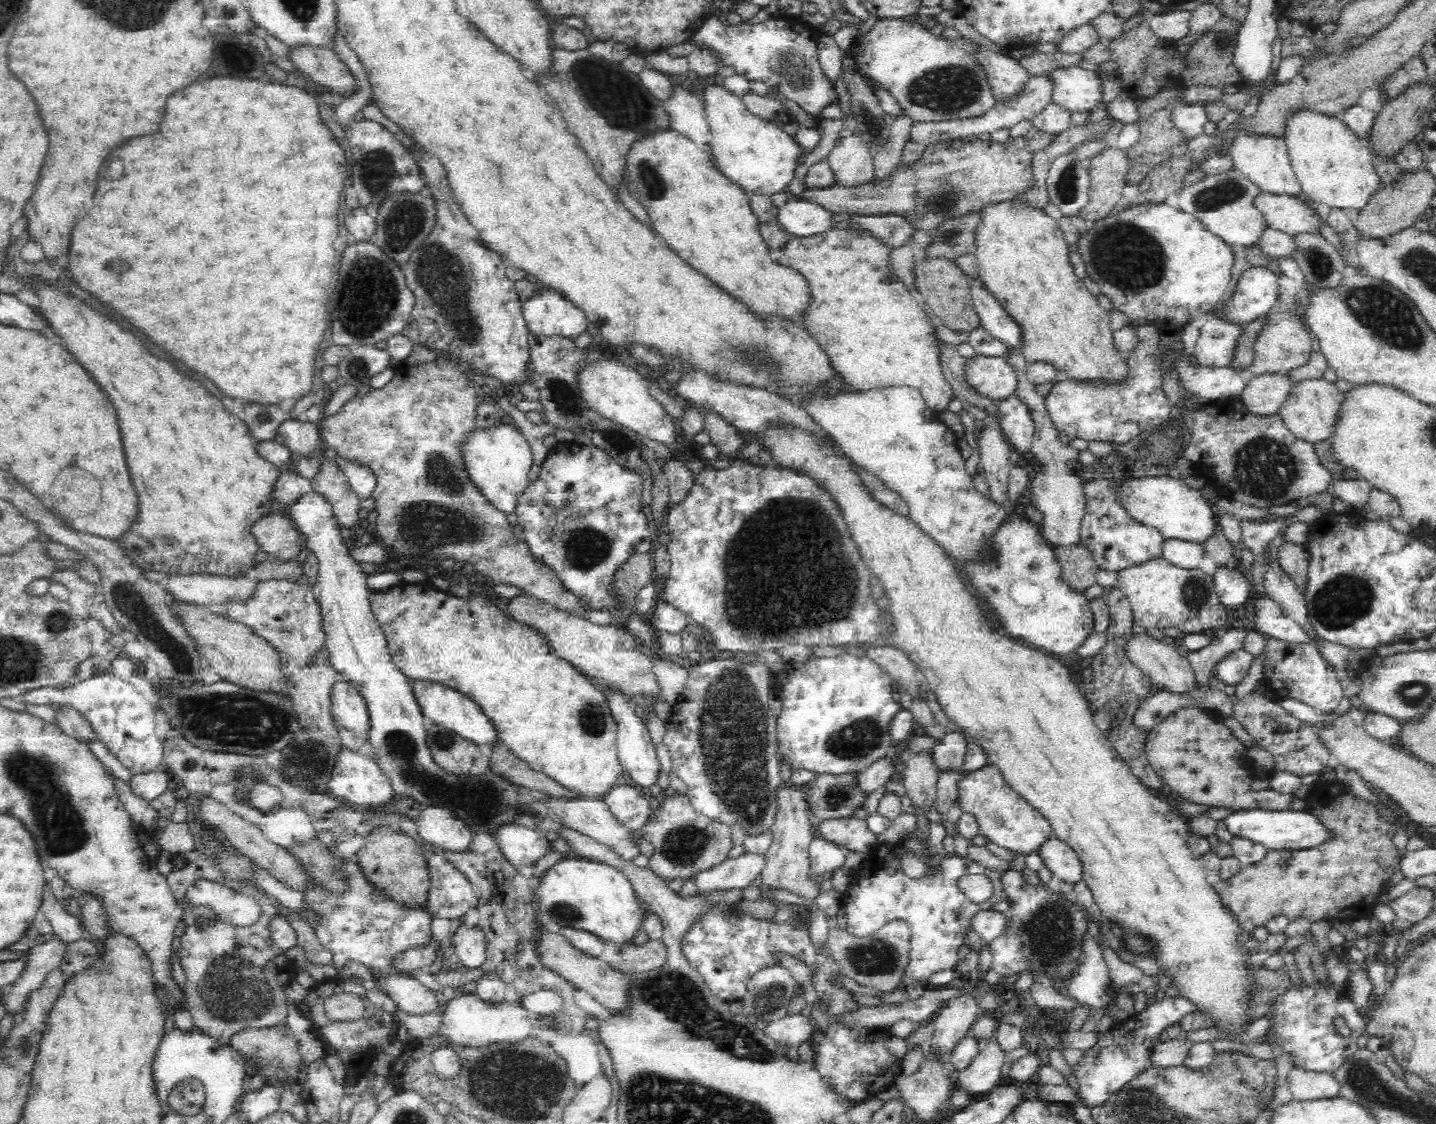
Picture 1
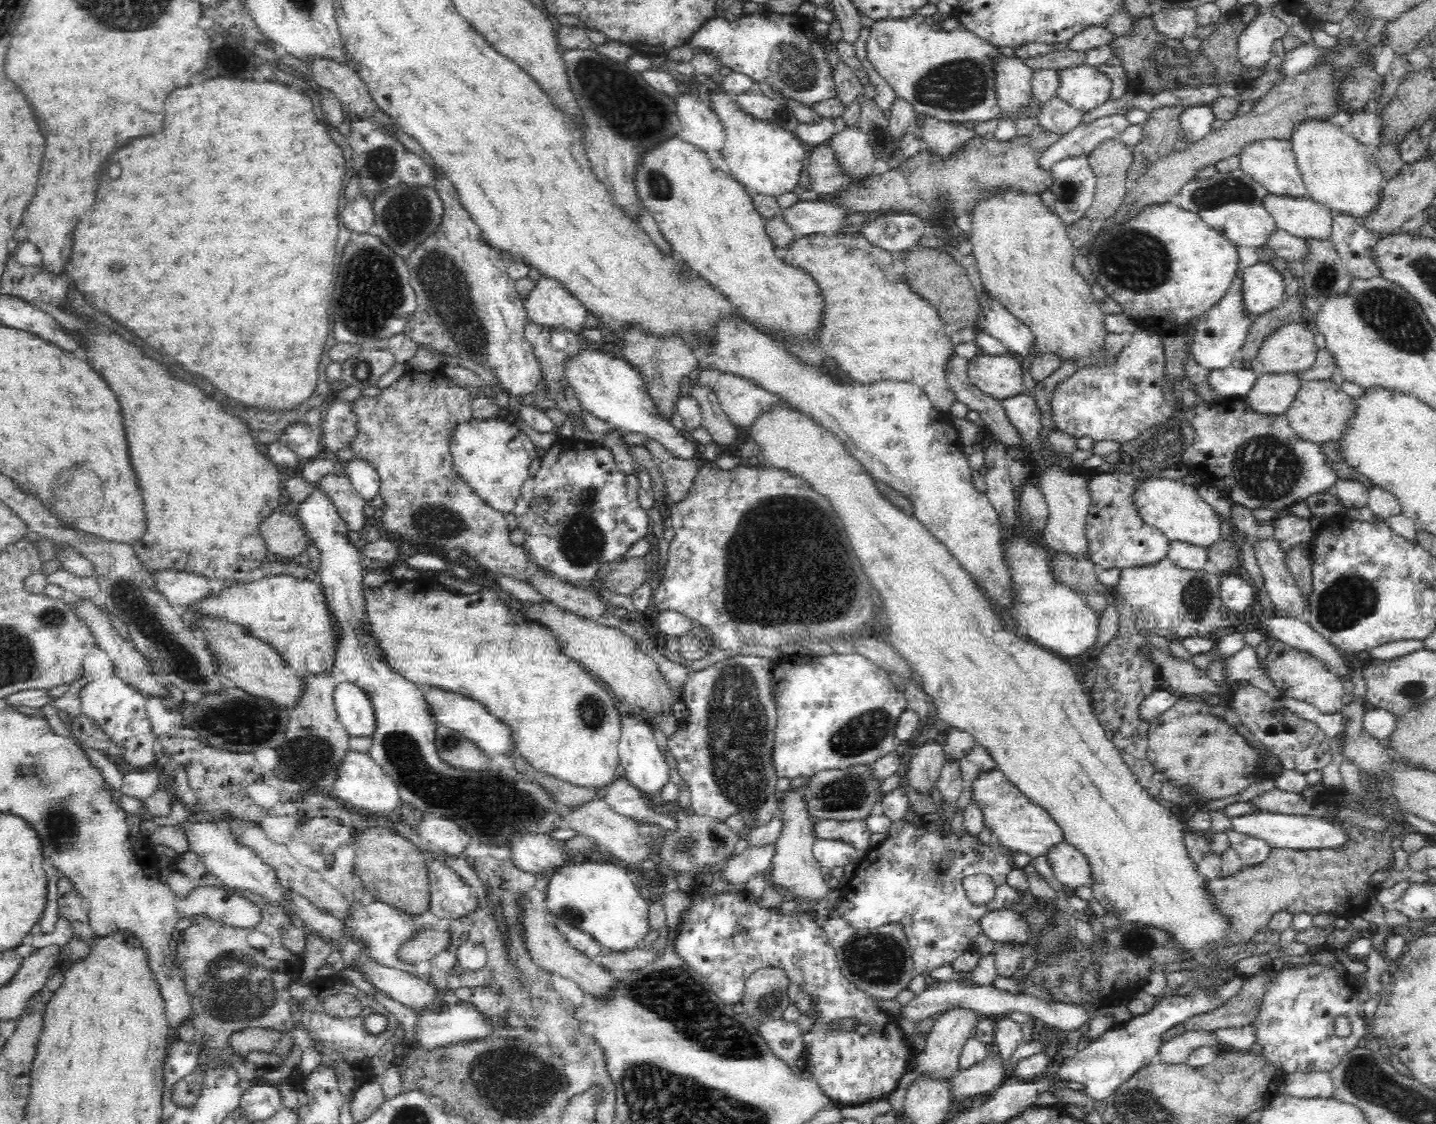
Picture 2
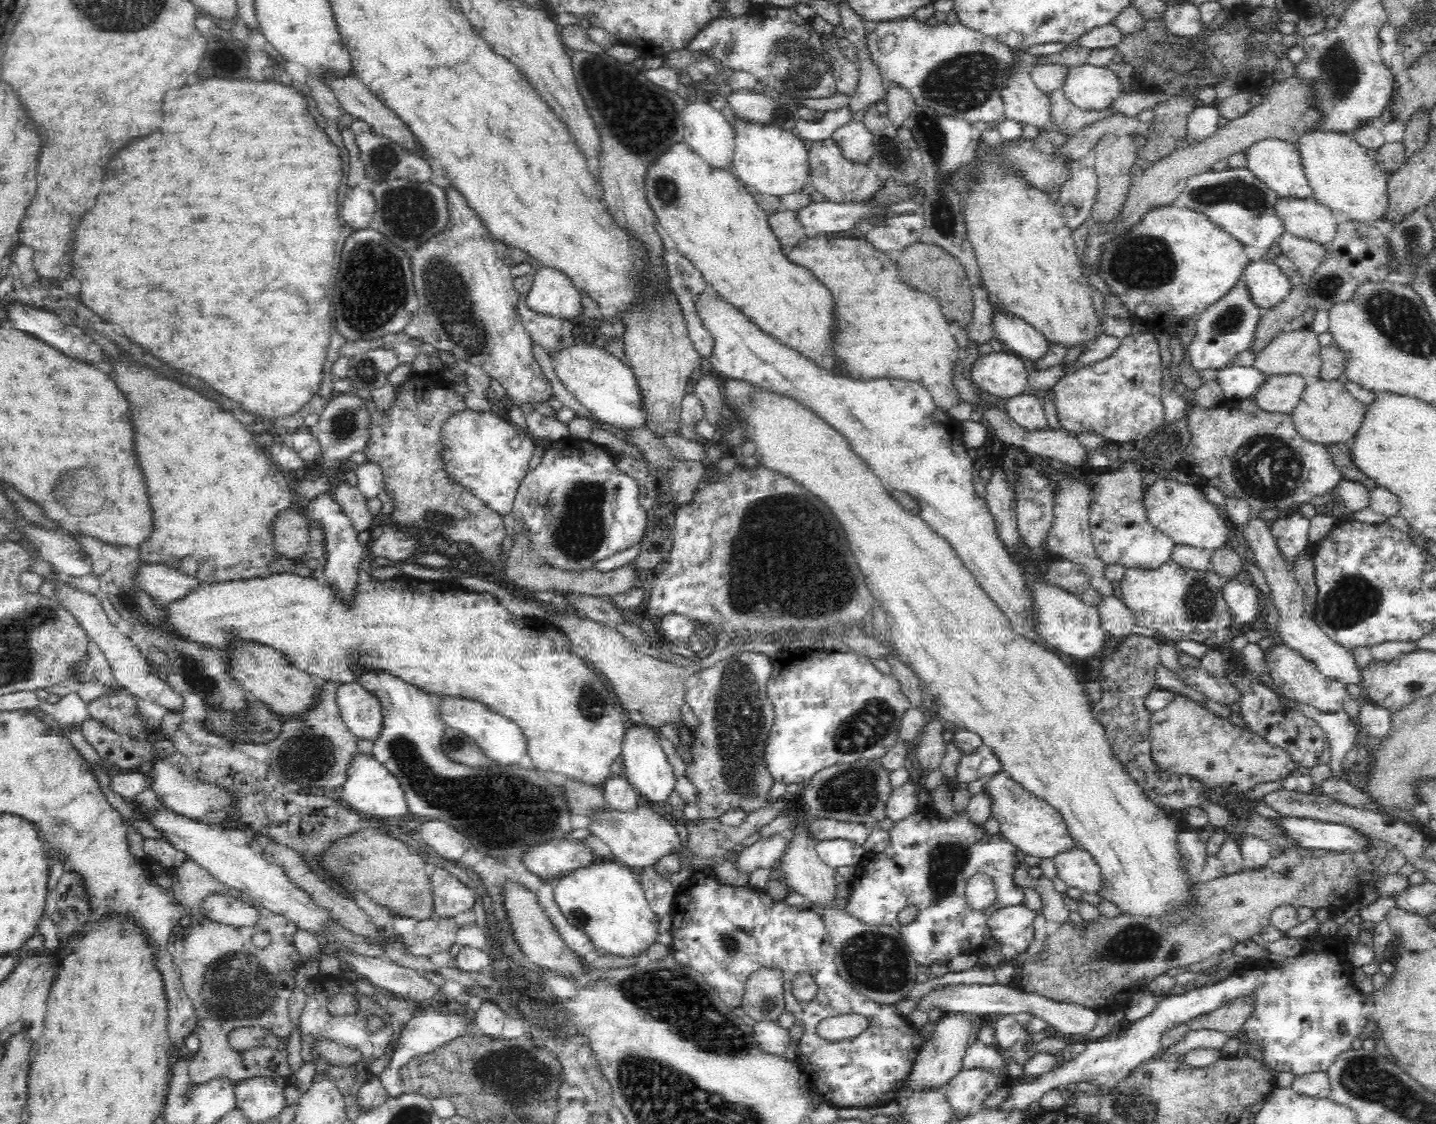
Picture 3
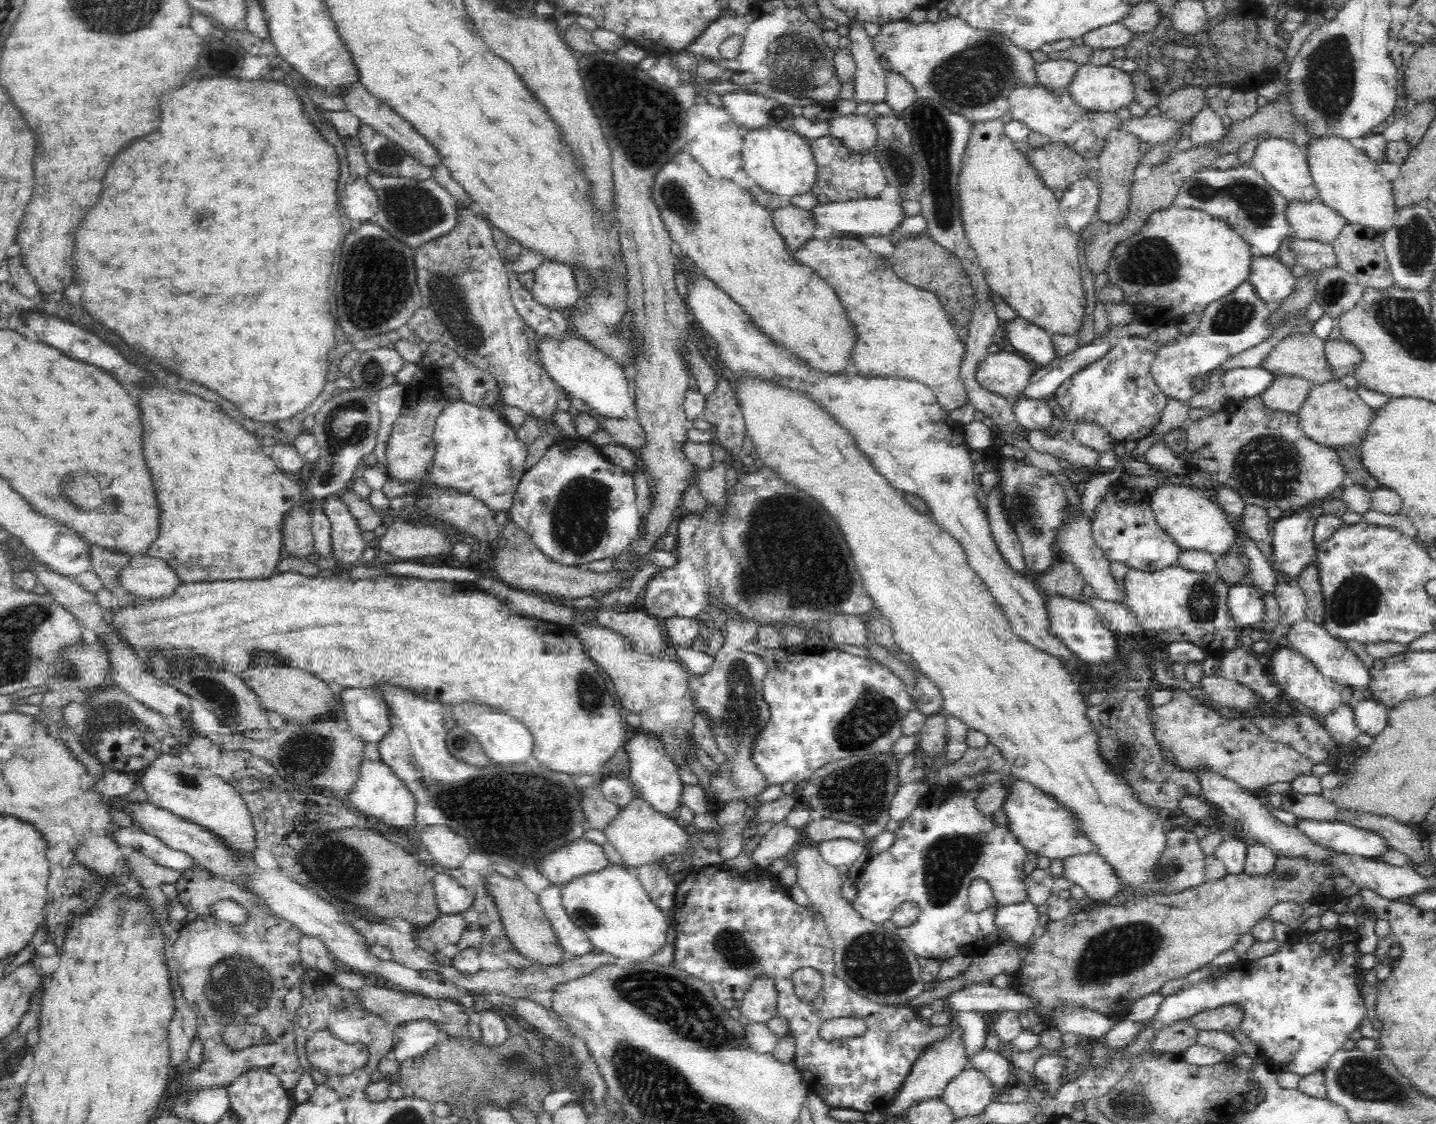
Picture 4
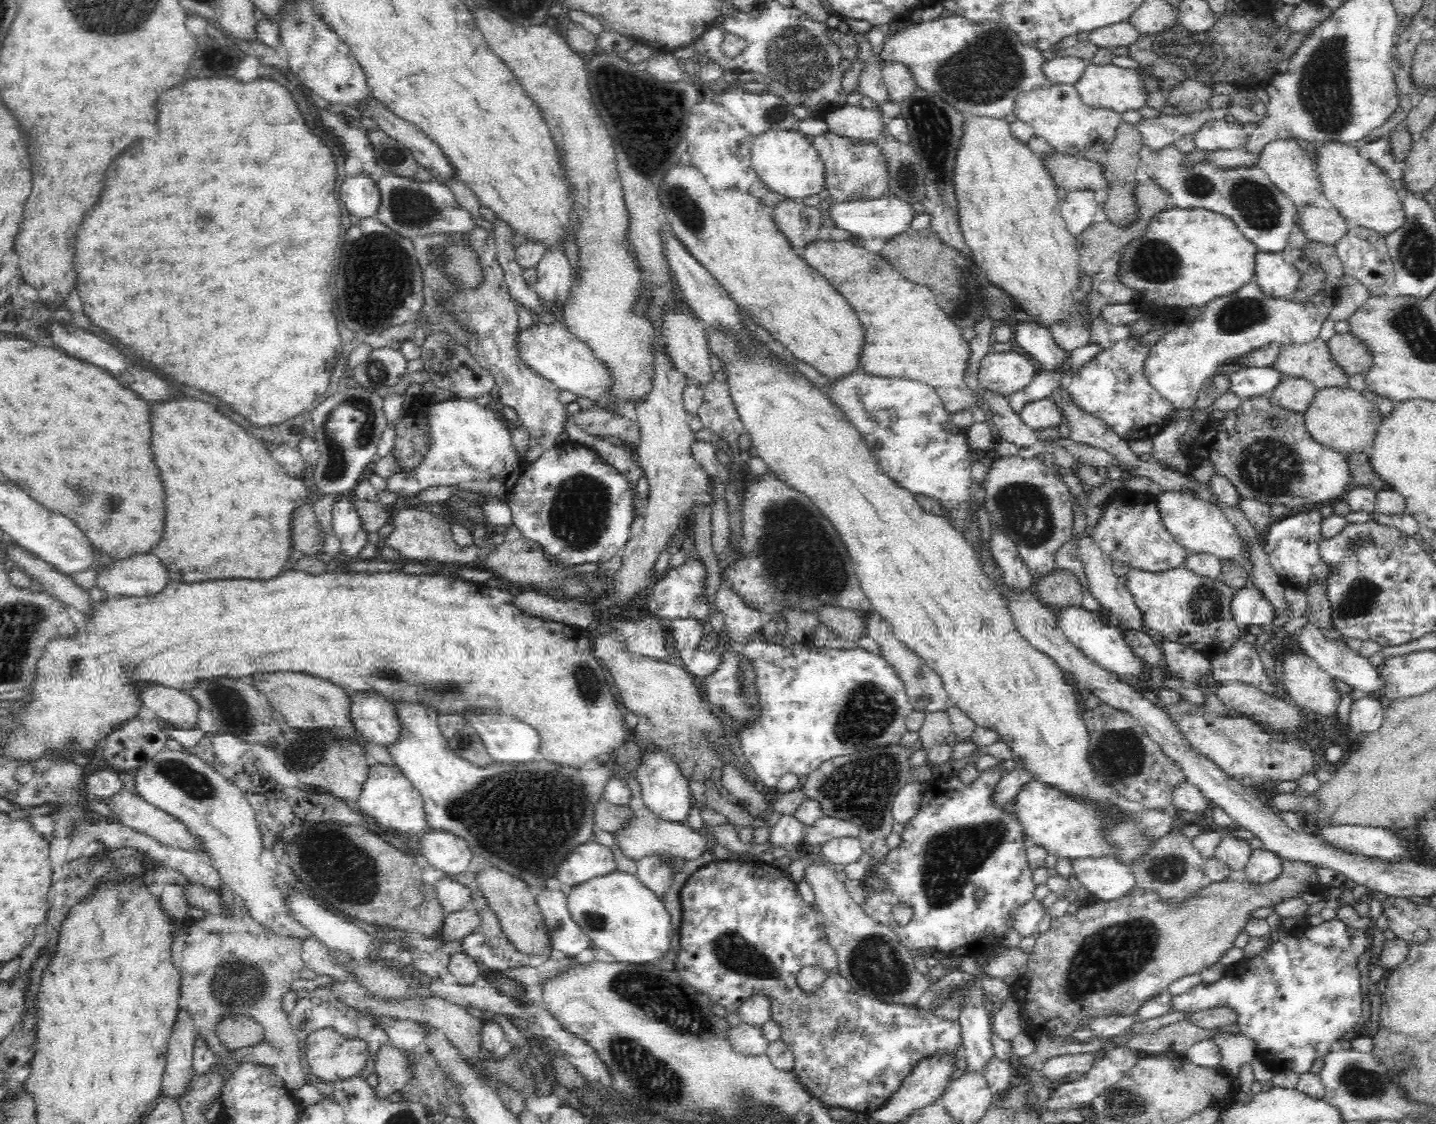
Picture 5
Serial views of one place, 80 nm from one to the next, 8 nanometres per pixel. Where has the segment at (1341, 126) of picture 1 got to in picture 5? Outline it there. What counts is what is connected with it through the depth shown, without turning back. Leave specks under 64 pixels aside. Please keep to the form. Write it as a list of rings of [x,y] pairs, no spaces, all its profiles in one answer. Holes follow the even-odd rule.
[[[1342,142],[1319,146],[1316,170],[1325,197],[1336,207],[1351,228],[1362,226],[1386,237],[1406,224],[1399,187],[1379,166],[1372,164],[1363,152]]]

